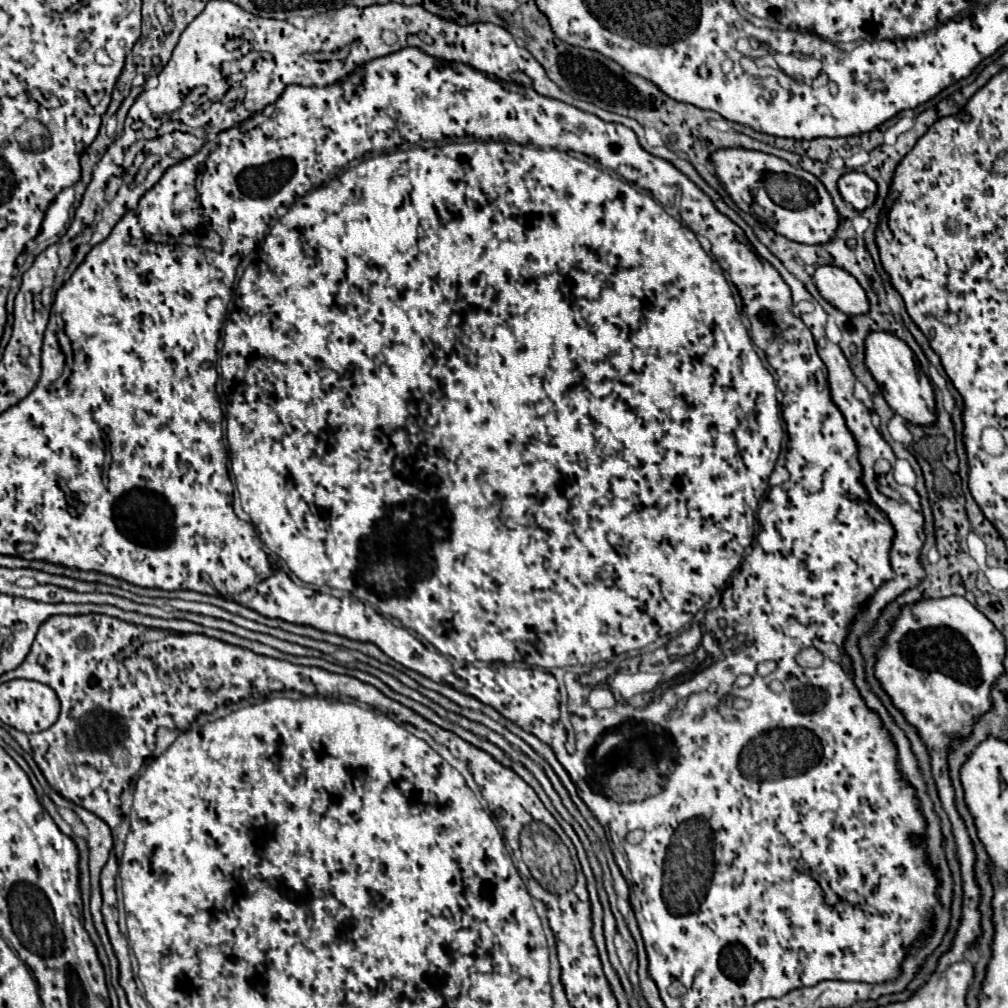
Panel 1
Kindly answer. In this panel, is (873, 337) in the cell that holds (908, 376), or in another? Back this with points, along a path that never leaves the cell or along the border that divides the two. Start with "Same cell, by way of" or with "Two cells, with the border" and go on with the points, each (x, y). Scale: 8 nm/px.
Same cell, by way of (900, 371), (888, 349)

